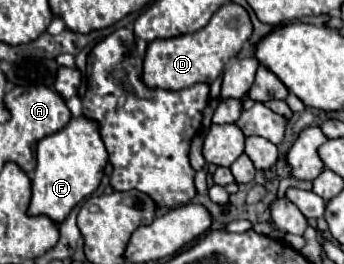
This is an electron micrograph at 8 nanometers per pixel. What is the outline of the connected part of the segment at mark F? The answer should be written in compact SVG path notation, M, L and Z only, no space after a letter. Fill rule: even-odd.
M85 117L71 119L61 131L47 135L37 145L37 167L31 175L33 195L27 215L29 217L45 215L55 225L61 225L73 211L73 207L79 205L79 201L91 197L97 191L105 165L107 165L107 149L99 137L97 123Z

